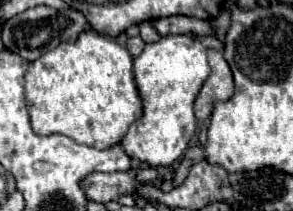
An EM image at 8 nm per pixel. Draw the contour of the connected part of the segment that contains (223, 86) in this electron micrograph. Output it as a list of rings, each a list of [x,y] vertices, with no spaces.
[[[208,49],[208,65],[210,65],[210,77],[204,81],[196,101],[194,101],[194,113],[196,119],[206,123],[210,119],[212,107],[216,101],[226,101],[234,93],[234,81],[230,67],[226,65],[226,59],[222,57],[220,49]]]

